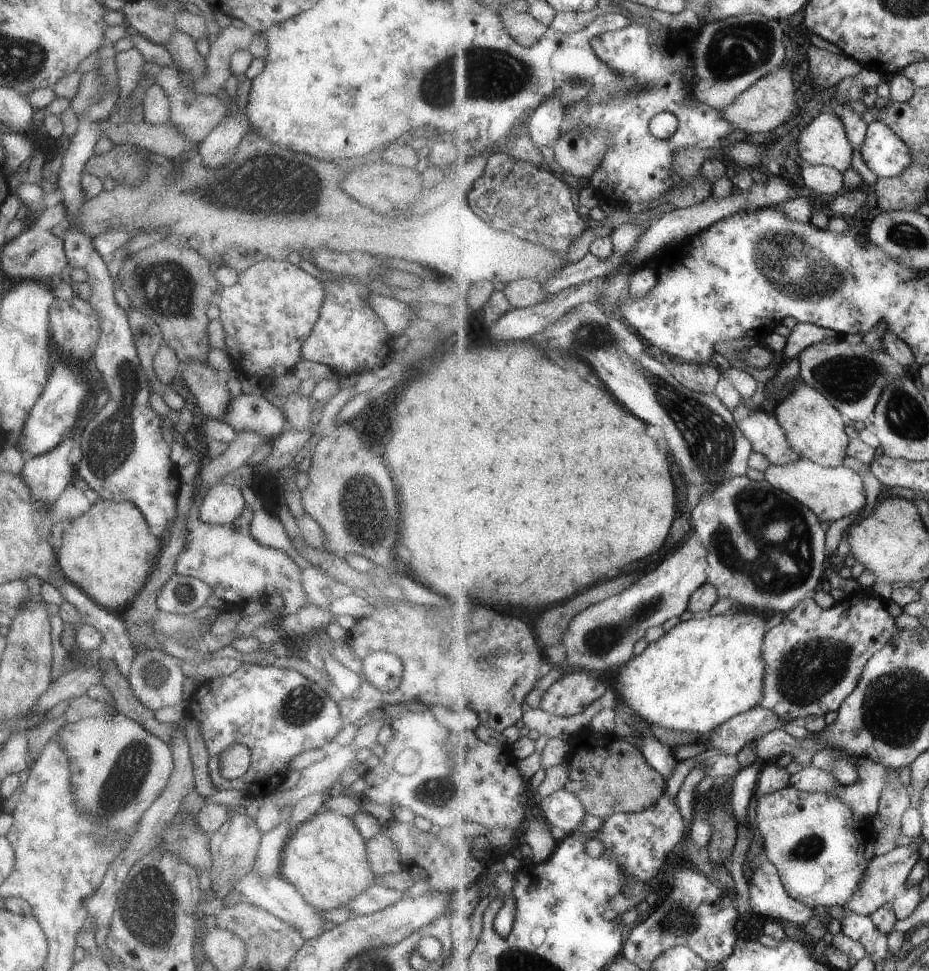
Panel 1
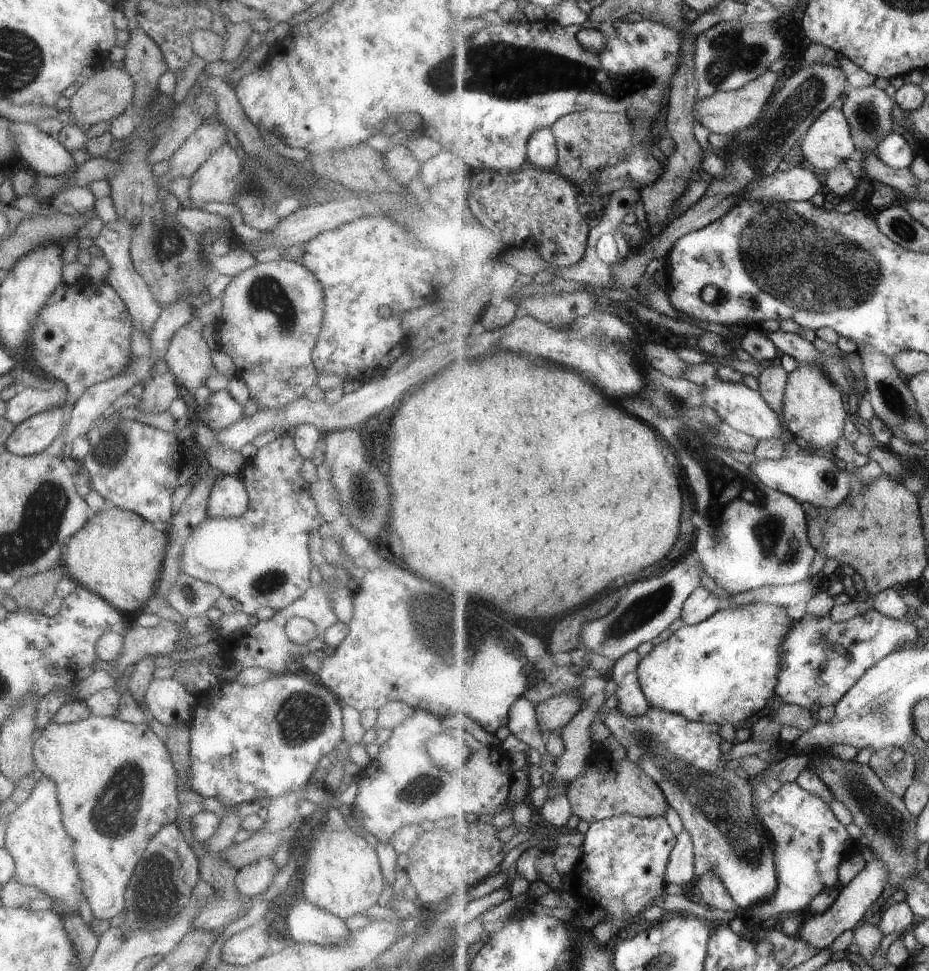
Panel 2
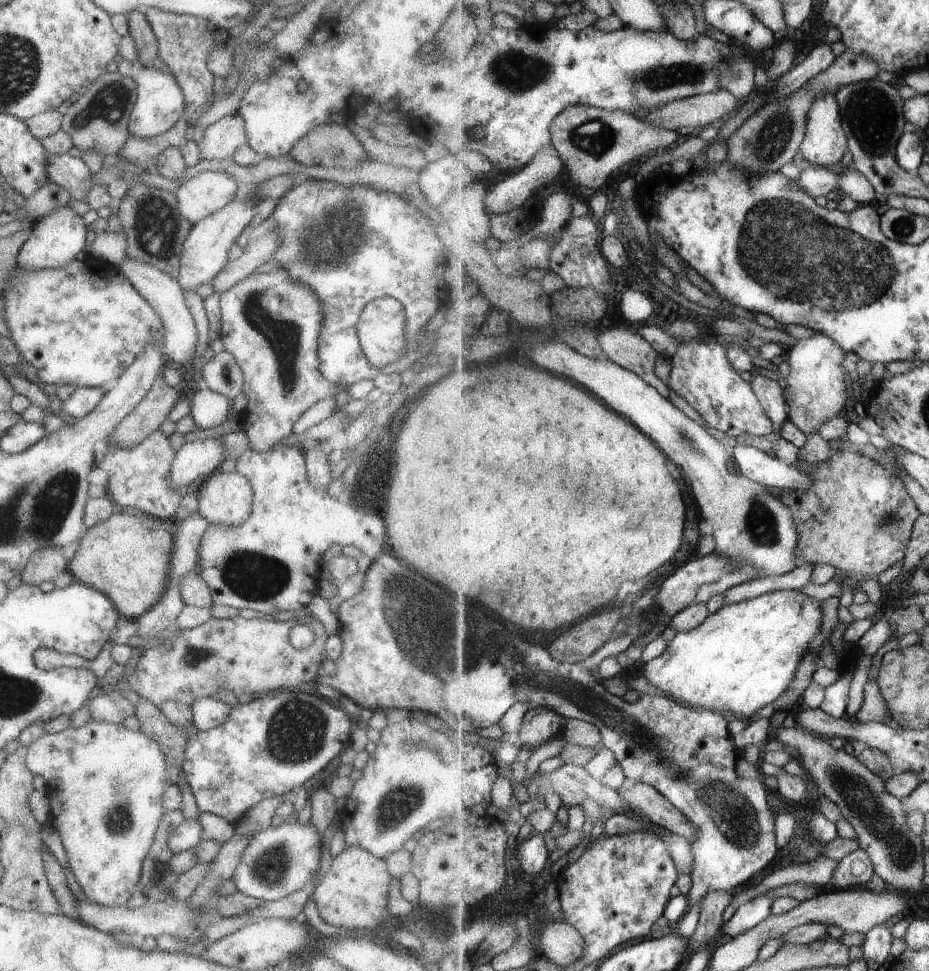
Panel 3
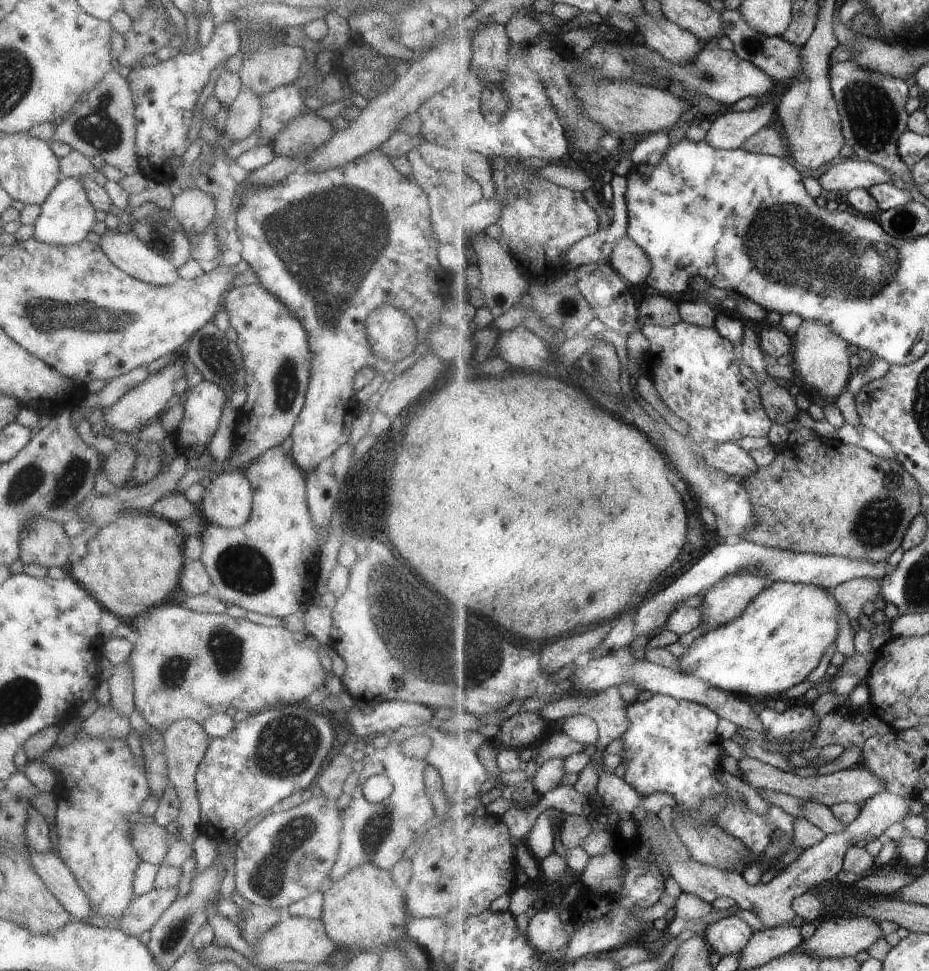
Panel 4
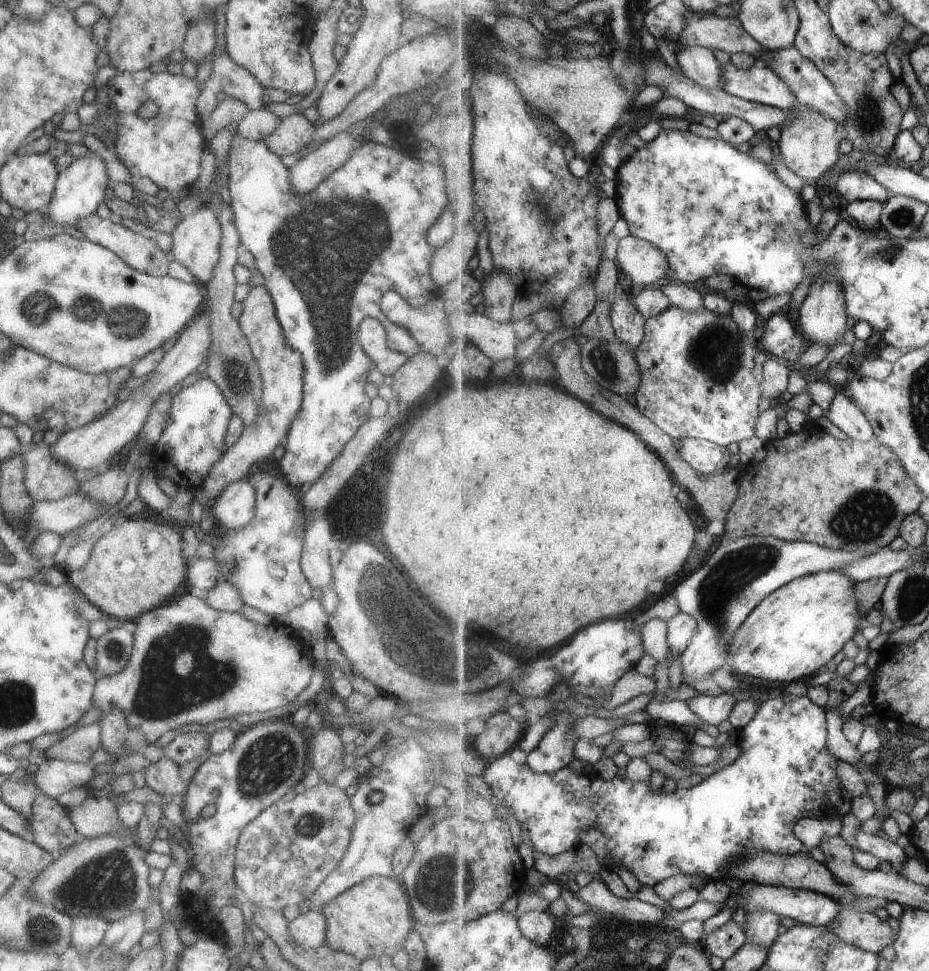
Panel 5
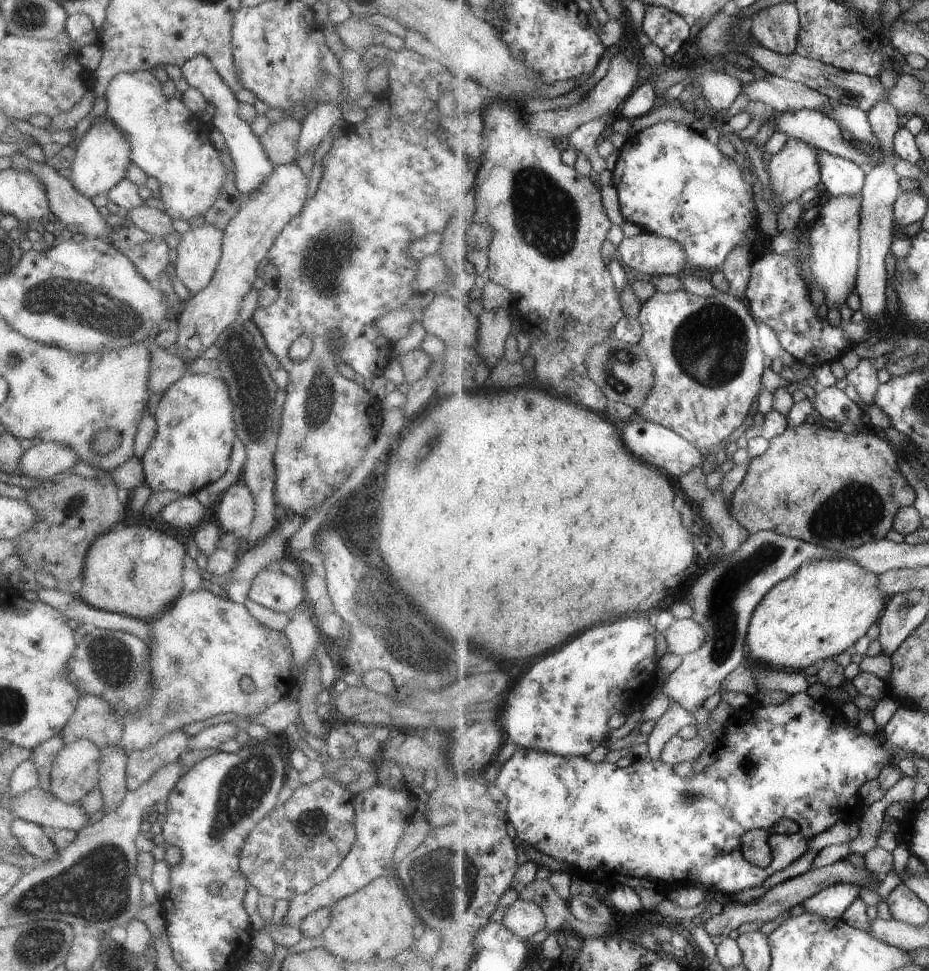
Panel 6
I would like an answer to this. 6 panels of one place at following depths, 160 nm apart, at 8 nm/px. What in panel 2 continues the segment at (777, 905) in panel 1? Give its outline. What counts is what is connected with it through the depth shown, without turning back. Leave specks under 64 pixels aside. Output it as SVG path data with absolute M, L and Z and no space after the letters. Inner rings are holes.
M601 706L597 718L601 718L603 723L609 726L613 737L625 747L629 762L633 760L641 770L655 778L655 782L661 786L665 794L667 803L678 813L684 828L689 830L695 844L695 873L698 879L703 878L707 872L713 872L717 876L721 874L723 884L743 911L753 908L759 902L767 902L773 894L777 894L779 882L776 854L770 836L765 832L765 826L755 814L754 778L741 778L737 770L725 768L727 756L721 750L721 726L689 720L683 714L673 714L661 708L651 707L643 716L627 716L619 708L607 710L605 706Z

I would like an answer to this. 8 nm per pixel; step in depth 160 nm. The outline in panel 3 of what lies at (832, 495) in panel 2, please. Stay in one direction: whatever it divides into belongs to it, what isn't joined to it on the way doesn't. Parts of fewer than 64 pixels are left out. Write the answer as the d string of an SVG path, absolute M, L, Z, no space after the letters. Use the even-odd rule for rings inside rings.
M737 444L733 449L737 471L769 489L801 490L813 484L798 463L785 464L754 447Z

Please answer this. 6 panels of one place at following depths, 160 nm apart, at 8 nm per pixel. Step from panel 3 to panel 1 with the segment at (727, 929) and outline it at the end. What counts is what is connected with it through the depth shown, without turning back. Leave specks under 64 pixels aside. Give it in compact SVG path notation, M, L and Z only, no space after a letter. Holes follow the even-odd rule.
M791 784L773 794L763 795L756 802L756 820L764 845L763 851L776 866L784 887L794 899L813 908L817 905L845 908L847 901L857 892L869 861L877 856L875 830L866 819L858 819L848 803L824 792L799 790Z

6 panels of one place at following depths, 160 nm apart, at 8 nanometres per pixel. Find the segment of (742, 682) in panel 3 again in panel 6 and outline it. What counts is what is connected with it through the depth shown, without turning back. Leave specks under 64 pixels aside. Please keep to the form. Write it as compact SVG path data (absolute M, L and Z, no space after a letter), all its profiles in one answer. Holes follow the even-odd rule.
M849 558L805 562L793 576L777 584L753 612L746 645L749 661L767 668L801 672L801 669L804 670L818 660L827 661L845 651L849 652L857 640L867 635L873 624L878 624L887 602L885 592L879 588L879 575L869 572Z

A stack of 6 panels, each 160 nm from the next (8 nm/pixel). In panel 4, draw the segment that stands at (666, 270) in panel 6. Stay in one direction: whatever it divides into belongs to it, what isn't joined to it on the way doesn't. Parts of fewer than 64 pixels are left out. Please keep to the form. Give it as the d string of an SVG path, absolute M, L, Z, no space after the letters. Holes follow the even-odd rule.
M627 236L617 242L611 254L610 264L623 279L627 279L633 285L645 285L651 274L649 254Z

